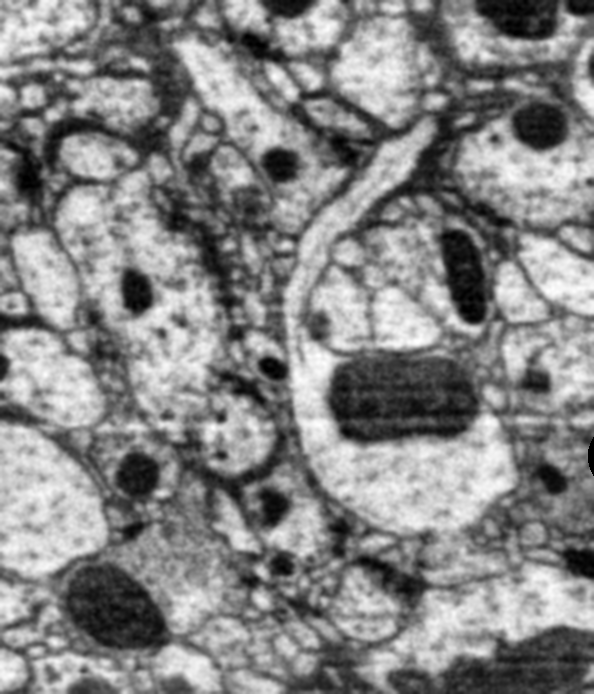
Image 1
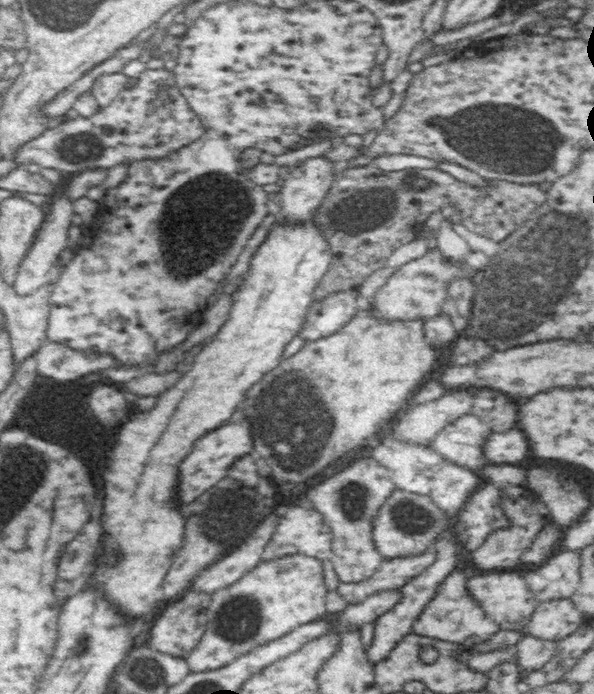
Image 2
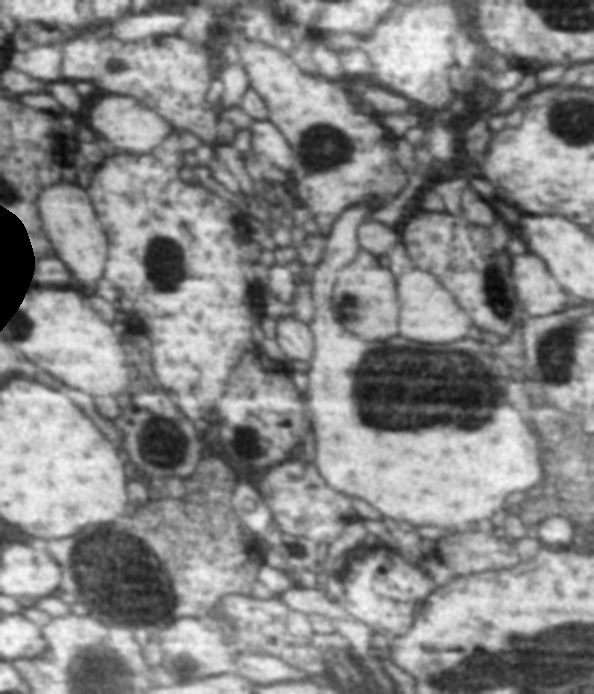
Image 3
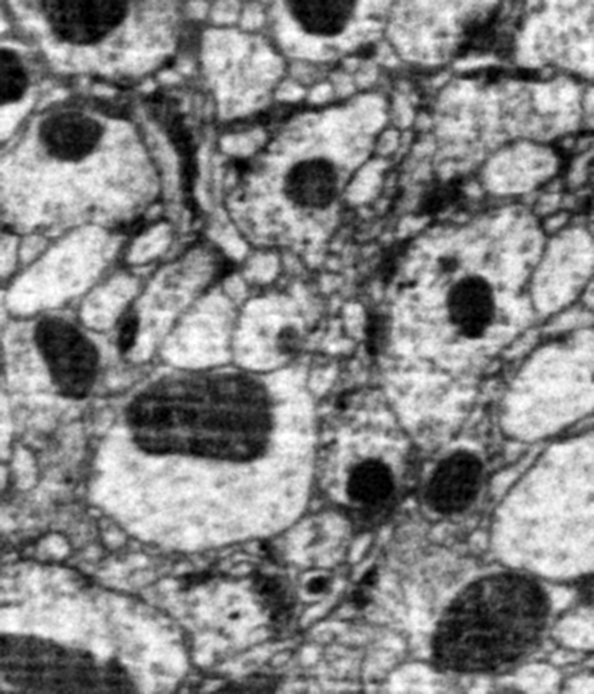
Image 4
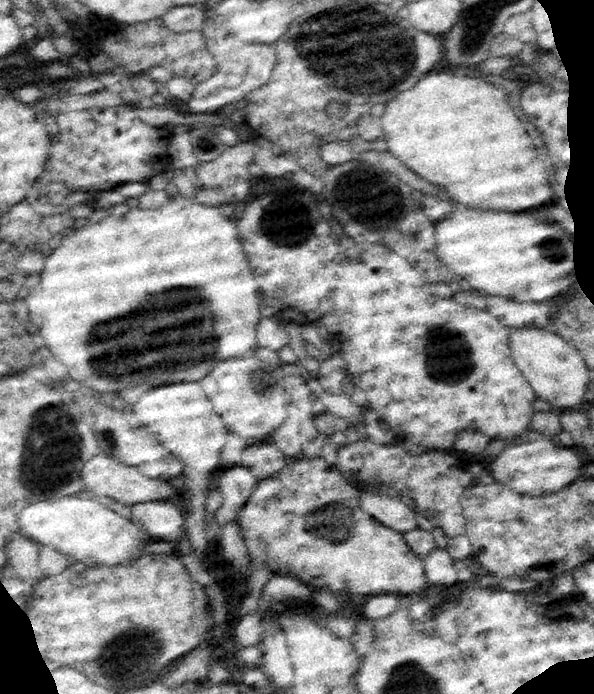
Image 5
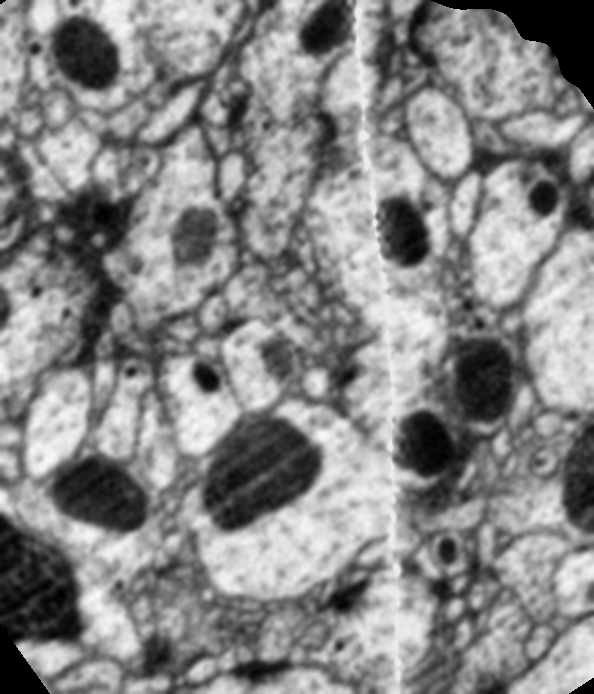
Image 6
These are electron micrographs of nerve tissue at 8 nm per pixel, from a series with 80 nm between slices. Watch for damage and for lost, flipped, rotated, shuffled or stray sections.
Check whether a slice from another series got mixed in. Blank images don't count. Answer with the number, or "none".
2

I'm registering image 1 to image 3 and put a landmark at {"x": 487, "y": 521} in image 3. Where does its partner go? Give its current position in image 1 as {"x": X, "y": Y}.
{"x": 471, "y": 530}

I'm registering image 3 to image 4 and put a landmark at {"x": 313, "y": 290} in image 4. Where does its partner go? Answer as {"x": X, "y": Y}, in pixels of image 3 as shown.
{"x": 322, "y": 257}

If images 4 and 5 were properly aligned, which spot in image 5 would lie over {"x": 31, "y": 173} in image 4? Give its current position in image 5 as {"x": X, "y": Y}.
{"x": 78, "y": 632}

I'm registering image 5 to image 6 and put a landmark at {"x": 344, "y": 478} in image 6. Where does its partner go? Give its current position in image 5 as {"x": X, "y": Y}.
{"x": 199, "y": 257}

